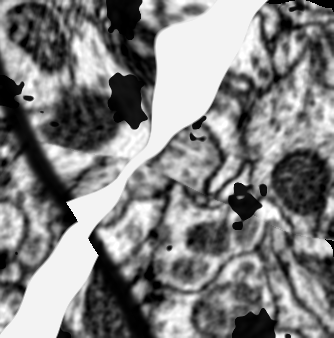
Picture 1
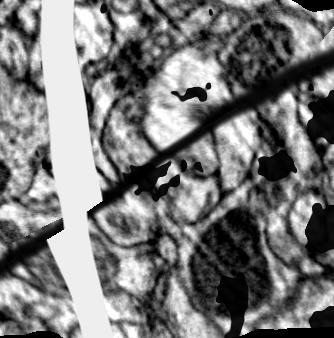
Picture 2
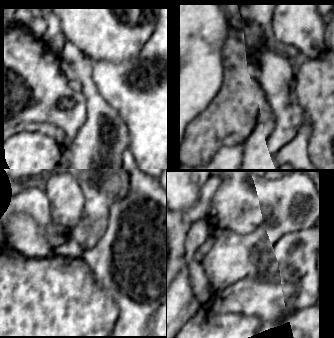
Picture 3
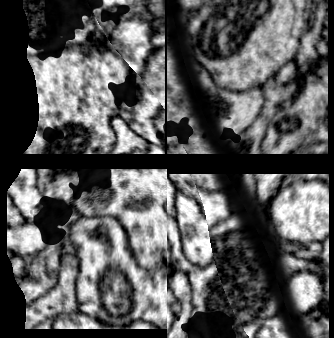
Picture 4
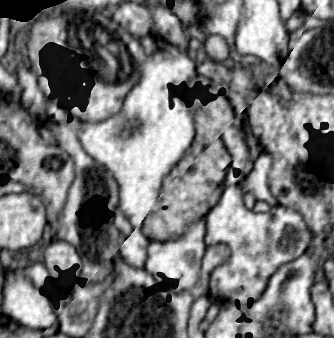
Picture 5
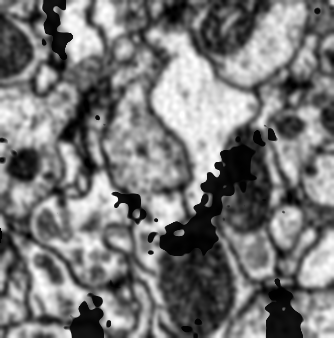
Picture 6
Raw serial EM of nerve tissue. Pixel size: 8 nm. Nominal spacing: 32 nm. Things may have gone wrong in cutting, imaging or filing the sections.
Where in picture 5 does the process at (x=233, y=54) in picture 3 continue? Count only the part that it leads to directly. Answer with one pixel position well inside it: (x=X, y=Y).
(x=188, y=195)

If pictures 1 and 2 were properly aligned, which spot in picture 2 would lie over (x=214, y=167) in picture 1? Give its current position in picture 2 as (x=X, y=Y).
(x=108, y=150)

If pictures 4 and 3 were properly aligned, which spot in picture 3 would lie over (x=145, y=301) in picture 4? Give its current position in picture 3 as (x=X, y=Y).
(x=244, y=257)

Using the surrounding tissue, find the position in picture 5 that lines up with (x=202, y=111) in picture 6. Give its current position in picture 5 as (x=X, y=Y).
(x=140, y=144)

